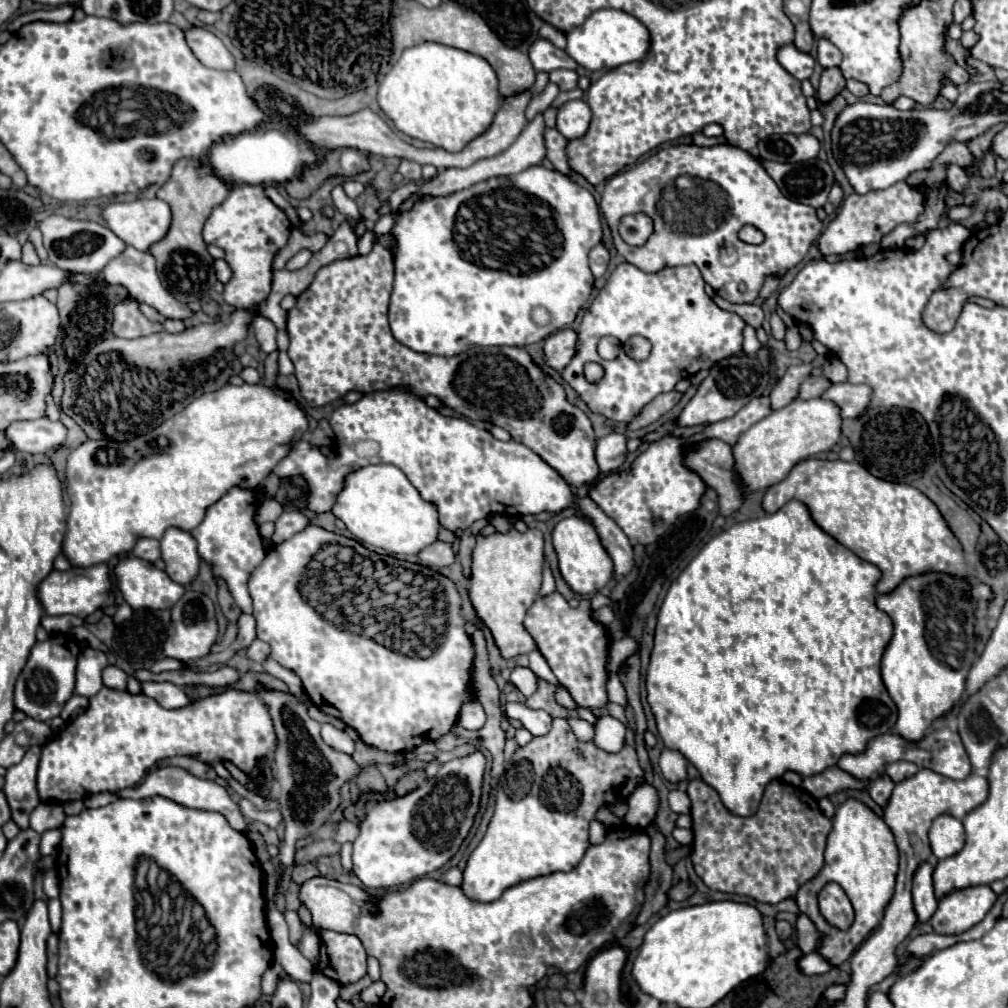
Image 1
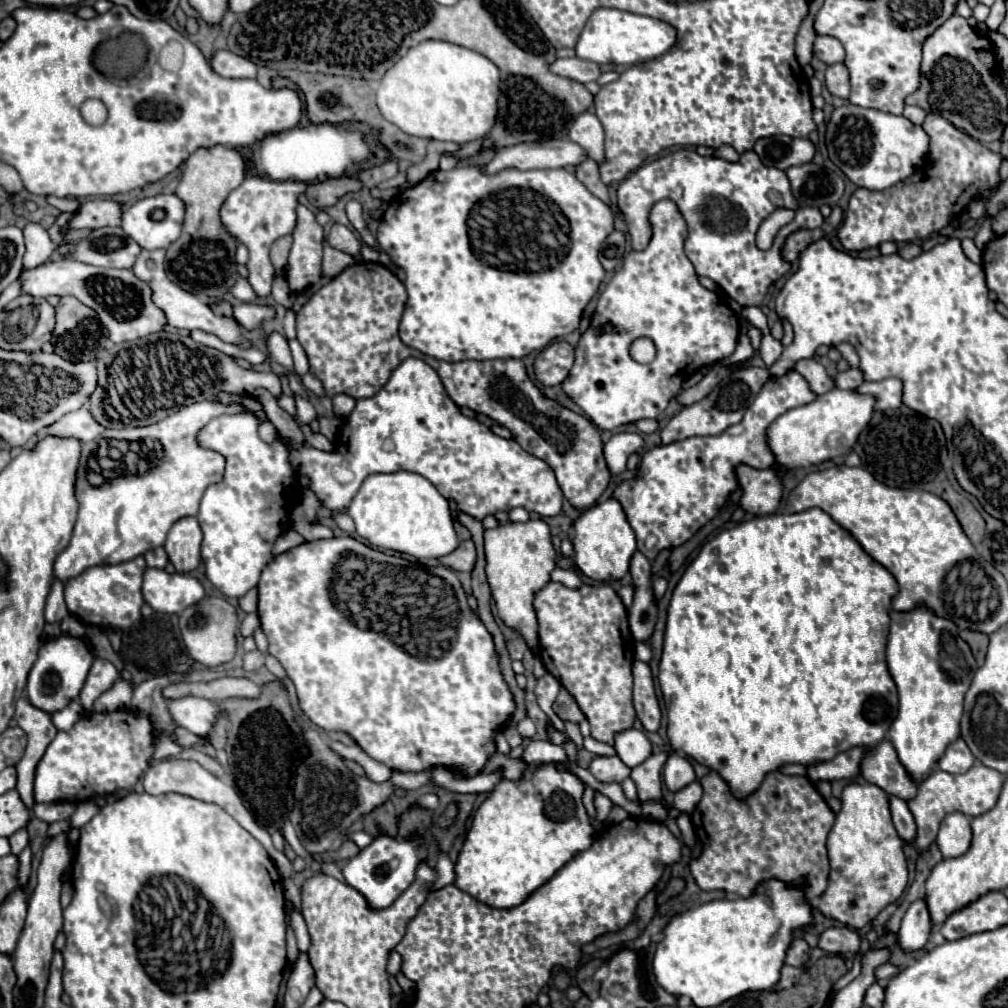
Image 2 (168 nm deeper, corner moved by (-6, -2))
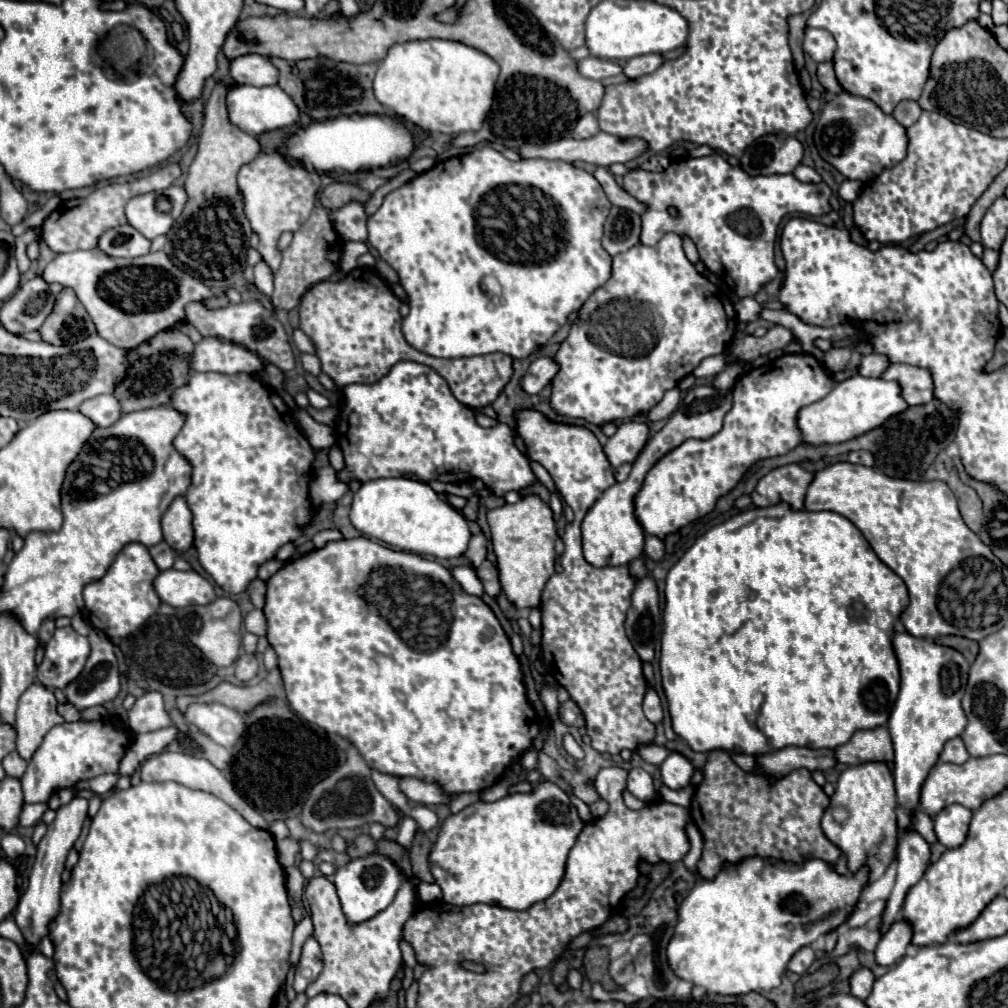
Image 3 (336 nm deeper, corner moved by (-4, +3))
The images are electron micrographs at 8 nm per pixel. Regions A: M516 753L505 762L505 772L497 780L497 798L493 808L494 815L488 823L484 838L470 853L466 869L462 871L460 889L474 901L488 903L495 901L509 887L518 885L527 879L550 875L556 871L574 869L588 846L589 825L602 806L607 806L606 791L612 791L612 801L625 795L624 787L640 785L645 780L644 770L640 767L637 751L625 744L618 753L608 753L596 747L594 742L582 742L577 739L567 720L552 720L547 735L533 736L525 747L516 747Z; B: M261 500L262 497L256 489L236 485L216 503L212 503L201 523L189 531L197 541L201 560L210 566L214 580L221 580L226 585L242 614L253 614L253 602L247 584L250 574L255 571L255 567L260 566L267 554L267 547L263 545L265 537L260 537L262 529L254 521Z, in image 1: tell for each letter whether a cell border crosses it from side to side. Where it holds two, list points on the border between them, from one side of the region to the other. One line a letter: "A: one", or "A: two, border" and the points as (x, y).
A: one
B: one

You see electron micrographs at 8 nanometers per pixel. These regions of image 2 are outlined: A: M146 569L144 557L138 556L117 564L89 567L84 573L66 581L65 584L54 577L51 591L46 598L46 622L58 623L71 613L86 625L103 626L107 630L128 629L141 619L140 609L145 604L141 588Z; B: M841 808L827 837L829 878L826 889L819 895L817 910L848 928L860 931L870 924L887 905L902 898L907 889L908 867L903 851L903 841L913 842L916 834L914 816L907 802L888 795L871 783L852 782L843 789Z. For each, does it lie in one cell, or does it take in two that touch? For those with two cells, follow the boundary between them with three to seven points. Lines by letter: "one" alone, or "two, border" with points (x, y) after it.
A: two, border (64, 584), (62, 591), (63, 600), (69, 612)
B: two, border (889, 795), (888, 805), (892, 823), (897, 834), (903, 840)

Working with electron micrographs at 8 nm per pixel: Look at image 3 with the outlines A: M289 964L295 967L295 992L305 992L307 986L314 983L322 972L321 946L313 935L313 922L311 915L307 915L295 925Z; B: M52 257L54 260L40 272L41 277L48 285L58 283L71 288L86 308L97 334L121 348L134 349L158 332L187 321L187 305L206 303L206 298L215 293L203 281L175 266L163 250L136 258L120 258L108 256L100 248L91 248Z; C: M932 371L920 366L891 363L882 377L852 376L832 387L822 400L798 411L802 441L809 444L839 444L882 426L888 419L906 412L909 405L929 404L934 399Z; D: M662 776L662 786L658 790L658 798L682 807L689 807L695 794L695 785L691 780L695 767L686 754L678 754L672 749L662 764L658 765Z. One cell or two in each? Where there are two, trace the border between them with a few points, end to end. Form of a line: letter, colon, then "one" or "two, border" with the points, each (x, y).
A: two, border (312, 935), (303, 942), (296, 966)
B: one
C: two, border (880, 377), (893, 379), (902, 389), (902, 395), (909, 404)
D: two, border (662, 783), (671, 789), (677, 790), (690, 785)

